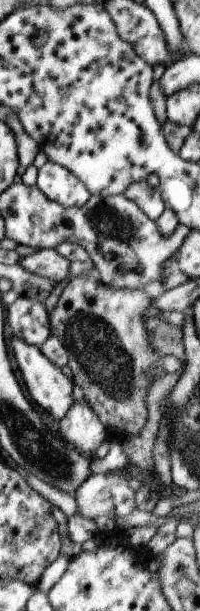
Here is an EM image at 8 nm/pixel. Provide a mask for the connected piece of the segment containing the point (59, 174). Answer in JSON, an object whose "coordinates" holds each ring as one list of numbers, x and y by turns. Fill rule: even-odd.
{"coordinates":[[48,161,37,170,35,186,49,199,64,207,80,207,91,193,76,176,60,164]]}

